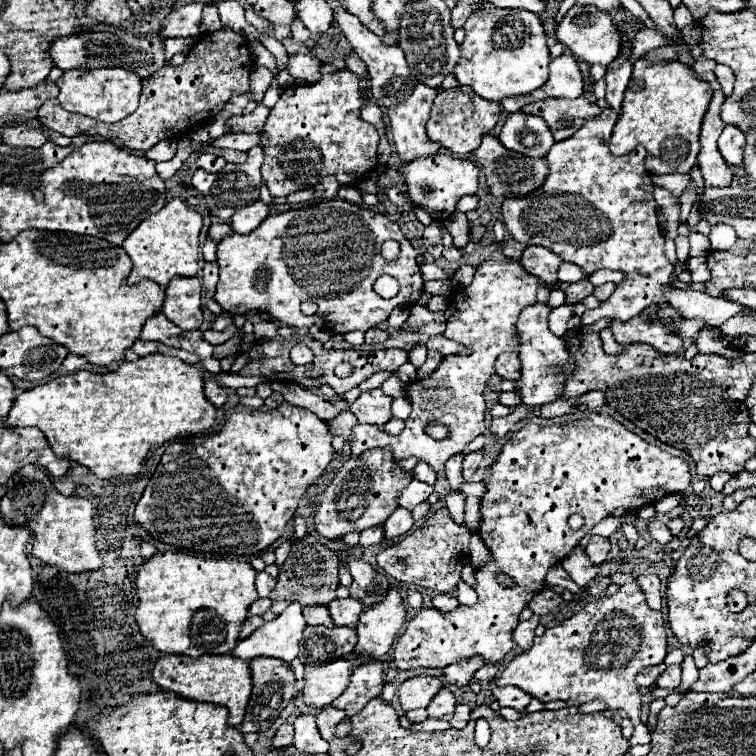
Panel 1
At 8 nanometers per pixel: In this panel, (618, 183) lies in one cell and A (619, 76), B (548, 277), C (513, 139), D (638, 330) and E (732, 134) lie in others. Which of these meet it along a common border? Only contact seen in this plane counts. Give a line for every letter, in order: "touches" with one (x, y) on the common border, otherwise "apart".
A: touches (613, 109)
B: touches (544, 247)
C: touches (549, 149)
D: touches (641, 311)
E: apart

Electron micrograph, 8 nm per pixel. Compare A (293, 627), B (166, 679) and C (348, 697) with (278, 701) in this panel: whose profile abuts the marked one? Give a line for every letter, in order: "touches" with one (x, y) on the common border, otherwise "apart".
A: touches (271, 657)
B: touches (250, 693)
C: apart

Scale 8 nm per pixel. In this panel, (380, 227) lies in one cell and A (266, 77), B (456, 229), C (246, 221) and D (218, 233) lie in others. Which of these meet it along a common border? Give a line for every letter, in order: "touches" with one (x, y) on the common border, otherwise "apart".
A: apart
B: apart
C: touches (252, 229)
D: touches (224, 237)

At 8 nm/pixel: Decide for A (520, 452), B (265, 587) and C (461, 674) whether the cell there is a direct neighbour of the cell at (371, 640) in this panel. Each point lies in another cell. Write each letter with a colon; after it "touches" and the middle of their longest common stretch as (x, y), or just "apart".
A: touches (400, 633)
B: apart
C: apart

